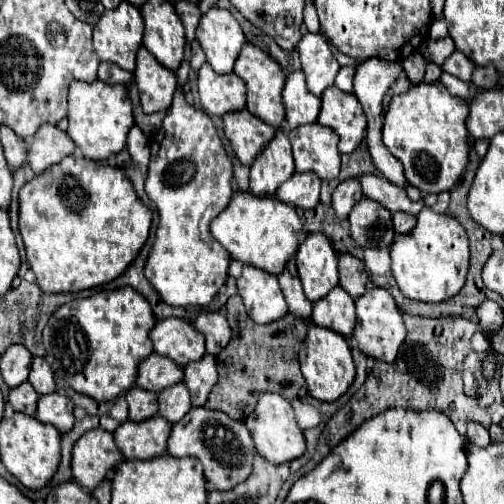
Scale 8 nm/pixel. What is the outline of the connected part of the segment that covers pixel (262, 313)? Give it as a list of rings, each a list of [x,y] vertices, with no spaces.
[[[244,266],[238,278],[238,294],[244,300],[248,316],[256,324],[270,324],[288,314],[286,300],[278,286],[278,278],[258,268]]]

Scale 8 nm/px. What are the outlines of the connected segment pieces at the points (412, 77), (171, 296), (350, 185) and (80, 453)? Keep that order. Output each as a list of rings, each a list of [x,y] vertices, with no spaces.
[[[414,52],[414,54],[410,54],[406,60],[402,60],[402,68],[404,68],[404,74],[406,74],[406,78],[410,80],[410,84],[416,86],[416,84],[420,84],[420,82],[424,80],[426,60],[424,60],[418,52]]]
[[[176,90],[174,102],[170,112],[166,114],[162,128],[150,140],[150,166],[146,174],[146,194],[156,204],[160,214],[160,224],[156,230],[156,240],[150,250],[146,262],[146,278],[162,300],[170,306],[208,306],[210,300],[218,294],[220,286],[226,282],[230,254],[228,250],[218,244],[210,234],[210,222],[228,206],[234,190],[232,190],[232,160],[224,150],[224,144],[212,124],[212,118],[200,110],[190,106],[184,100],[184,92]]]
[[[350,178],[350,180],[344,180],[336,186],[334,194],[332,194],[332,208],[336,210],[336,216],[340,220],[348,218],[352,206],[362,198],[362,186],[360,186],[360,180],[358,178]]]
[[[102,428],[86,432],[74,446],[72,474],[74,482],[94,490],[108,474],[124,460],[114,436]]]

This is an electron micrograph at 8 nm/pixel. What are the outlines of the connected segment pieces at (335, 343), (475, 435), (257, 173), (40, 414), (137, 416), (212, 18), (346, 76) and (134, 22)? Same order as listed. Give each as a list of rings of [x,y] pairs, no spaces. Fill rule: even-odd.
[[[312,324],[308,328],[306,340],[302,342],[300,350],[300,368],[308,384],[308,392],[320,400],[320,402],[336,402],[354,382],[356,376],[356,366],[352,362],[350,346],[344,336],[338,336],[336,332],[330,332],[326,328],[320,328]]]
[[[470,424],[470,426],[468,426],[468,438],[470,438],[470,442],[476,444],[476,446],[488,446],[488,444],[490,444],[488,430],[482,428],[480,424]]]
[[[278,130],[250,168],[250,190],[256,196],[274,196],[280,184],[284,184],[294,172],[290,142],[284,136],[284,130]]]
[[[46,394],[40,396],[38,400],[38,410],[36,410],[36,418],[44,424],[52,424],[56,426],[62,434],[70,432],[74,426],[74,404],[68,396],[64,394]]]
[[[136,386],[126,392],[126,400],[130,406],[128,420],[132,422],[142,422],[158,414],[158,394],[156,392],[148,392]]]
[[[210,8],[196,28],[196,36],[206,52],[206,60],[218,74],[230,74],[246,44],[246,36],[236,18],[222,8]]]
[[[344,66],[344,68],[340,68],[340,72],[338,72],[338,76],[336,76],[336,86],[338,86],[342,92],[352,92],[354,74],[356,74],[356,68],[354,68],[354,66]]]
[[[122,2],[118,8],[106,10],[102,20],[94,26],[94,52],[100,60],[134,72],[142,36],[144,20],[140,10],[130,2]]]

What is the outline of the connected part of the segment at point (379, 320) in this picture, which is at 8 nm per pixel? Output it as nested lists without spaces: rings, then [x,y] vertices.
[[[370,286],[358,300],[356,300],[356,312],[358,312],[358,322],[356,328],[352,332],[352,338],[356,340],[360,352],[364,352],[366,356],[372,356],[376,360],[382,362],[394,362],[400,344],[406,338],[406,328],[402,322],[402,312],[396,304],[396,300],[392,298],[392,294],[384,288],[376,288]]]

